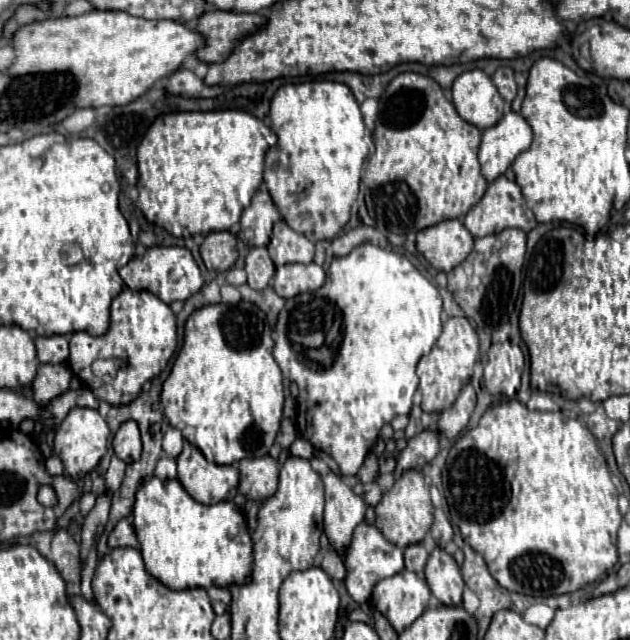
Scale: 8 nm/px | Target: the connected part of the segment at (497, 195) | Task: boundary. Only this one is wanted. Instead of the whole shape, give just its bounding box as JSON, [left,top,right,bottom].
[464,175,536,237]

